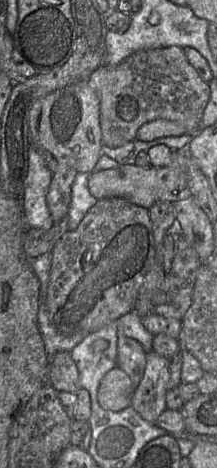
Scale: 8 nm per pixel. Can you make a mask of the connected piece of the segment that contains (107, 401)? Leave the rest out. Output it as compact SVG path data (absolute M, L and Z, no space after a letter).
M118 366L108 371L100 381L97 398L100 406L119 412L131 405L135 386L129 376Z

